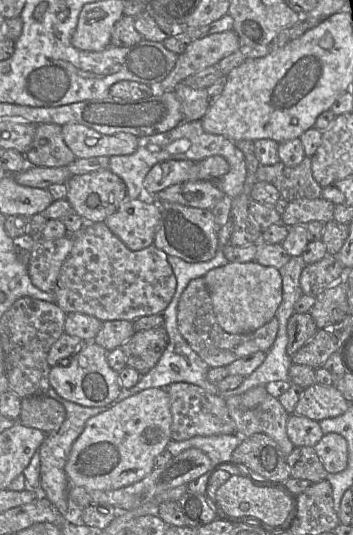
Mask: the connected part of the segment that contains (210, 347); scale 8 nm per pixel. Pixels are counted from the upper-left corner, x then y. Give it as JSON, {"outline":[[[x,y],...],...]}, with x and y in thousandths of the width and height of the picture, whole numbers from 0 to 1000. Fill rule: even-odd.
{"outline":[[[575,520],[544,521],[513,550],[501,572],[501,606],[516,630],[592,686],[640,684],[731,656],[759,658],[788,622],[782,593],[708,622],[652,624],[635,619],[609,594],[598,553]]]}

